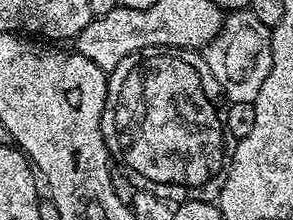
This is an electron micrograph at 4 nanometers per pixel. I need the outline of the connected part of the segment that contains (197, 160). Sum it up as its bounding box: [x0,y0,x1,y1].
[101,47,229,203]

